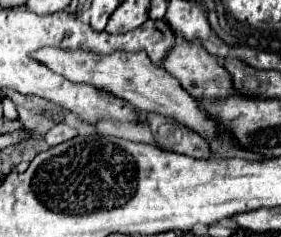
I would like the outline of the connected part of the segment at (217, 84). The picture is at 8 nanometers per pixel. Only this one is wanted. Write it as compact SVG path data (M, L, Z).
M186 39L178 41L170 51L168 55L164 57L162 61L164 69L176 77L180 81L180 85L196 99L204 97L204 99L218 99L218 97L226 97L230 93L234 93L232 89L232 81L230 81L230 75L228 71L224 69L224 65L212 57L200 43L188 43Z

